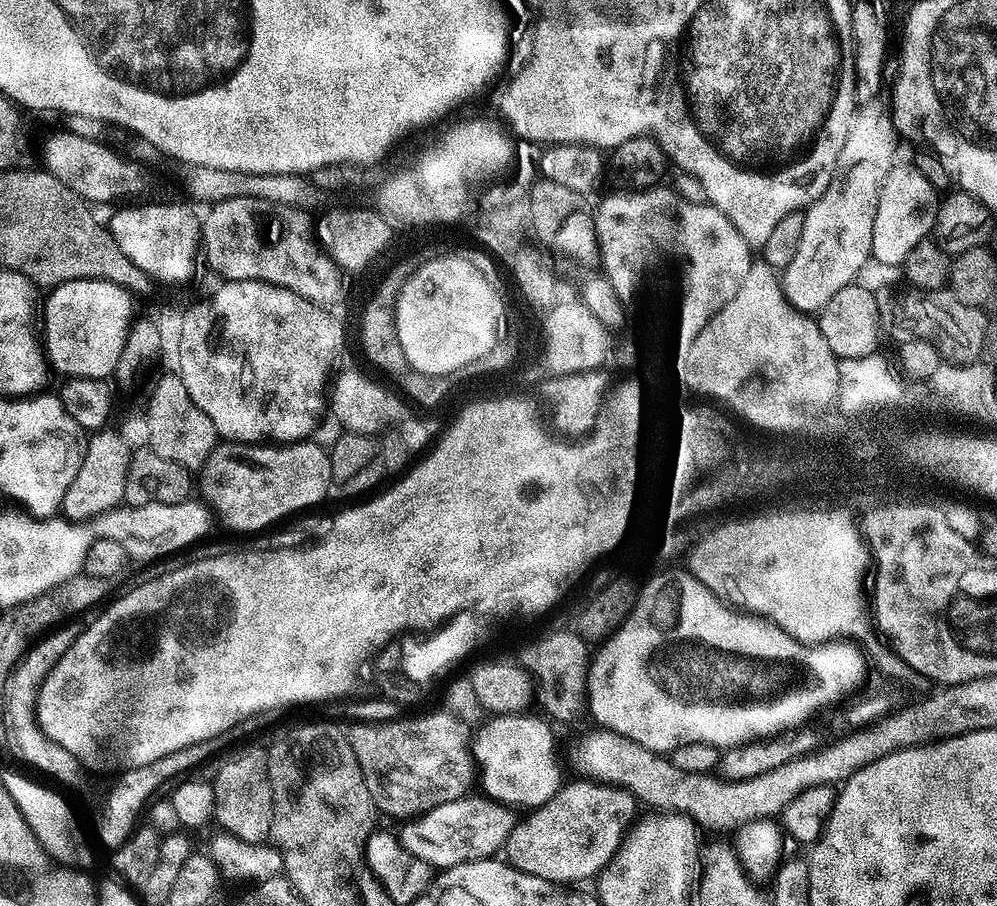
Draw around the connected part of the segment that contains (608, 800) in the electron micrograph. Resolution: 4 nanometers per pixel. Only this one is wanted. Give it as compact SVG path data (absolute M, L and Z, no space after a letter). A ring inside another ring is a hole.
M573 779L573 784L565 783L559 792L550 798L550 802L541 808L533 808L528 816L521 819L510 833L506 845L507 863L531 876L549 880L561 886L576 886L579 880L599 877L603 868L612 861L612 855L620 848L620 843L630 825L637 819L638 801L624 788L615 788L612 784L597 784L595 780Z

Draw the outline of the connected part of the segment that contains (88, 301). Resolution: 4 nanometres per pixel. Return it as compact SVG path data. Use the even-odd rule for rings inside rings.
M71 280L65 284L60 284L57 288L51 289L47 293L48 301L42 304L42 343L48 358L51 371L53 373L61 372L61 377L81 376L82 378L98 378L99 380L111 377L112 371L118 366L118 358L122 355L122 346L126 346L126 338L128 337L128 329L134 323L134 315L132 316L132 300L133 293L127 292L122 286L114 282L106 282L105 280Z

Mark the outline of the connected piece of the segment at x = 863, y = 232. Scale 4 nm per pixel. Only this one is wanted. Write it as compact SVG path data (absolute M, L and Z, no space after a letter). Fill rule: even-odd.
M877 98L857 107L842 154L838 154L830 186L826 186L824 193L809 208L803 209L802 242L798 244L794 262L782 272L785 295L801 312L819 313L842 286L859 277L856 275L863 270L864 263L869 263L878 194L882 182L886 182L886 174L890 174L898 160L896 123L892 120L889 105L882 101Z

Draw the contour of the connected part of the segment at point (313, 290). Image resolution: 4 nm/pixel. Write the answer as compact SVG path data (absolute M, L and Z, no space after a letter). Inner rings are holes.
M232 197L229 200L218 201L209 207L208 213L203 213L202 216L202 260L209 264L214 271L224 280L261 280L262 282L270 282L282 286L286 290L294 290L294 294L298 294L302 298L306 298L310 302L321 306L332 306L336 299L340 296L340 291L343 290L344 284L340 281L342 277L342 269L332 261L331 256L321 247L319 240L316 237L316 229L314 227L313 217L308 217L303 212L304 208L300 206L289 206L287 204L268 203L265 200L258 200L254 197Z

